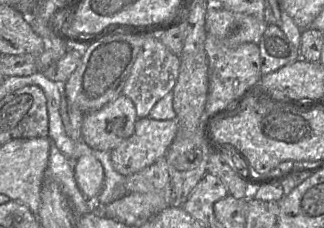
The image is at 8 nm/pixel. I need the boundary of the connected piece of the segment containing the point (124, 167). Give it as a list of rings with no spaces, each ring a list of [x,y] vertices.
[[[138,118],[133,134],[110,151],[114,169],[127,176],[152,165],[166,156],[176,132],[175,120]]]

